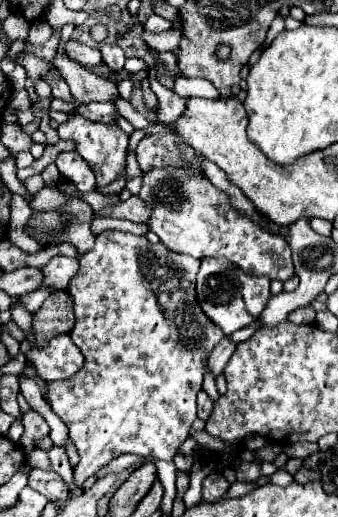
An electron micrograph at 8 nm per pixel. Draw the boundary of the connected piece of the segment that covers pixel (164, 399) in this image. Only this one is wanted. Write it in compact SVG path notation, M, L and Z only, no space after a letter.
M105 230L96 237L94 247L88 253L84 253L82 257L78 257L78 261L80 261L80 271L76 273L76 279L72 279L72 283L68 285L68 293L74 299L74 311L76 311L76 325L74 325L70 337L76 343L76 347L80 349L80 353L84 355L84 365L70 379L46 383L46 387L48 387L48 399L50 399L52 411L66 423L66 427L70 431L68 435L78 449L80 463L74 469L74 485L82 487L82 483L92 473L96 473L100 467L104 467L114 457L124 455L124 453L134 453L134 455L142 455L142 457L156 457L156 459L164 459L164 461L174 459L180 443L186 441L186 437L188 437L192 421L196 419L196 391L202 389L202 377L208 369L206 367L208 355L212 353L216 343L224 337L224 333L220 331L220 327L216 327L206 317L206 313L200 309L200 303L196 299L196 273L200 269L200 261L196 257L168 251L164 245L154 245L143 236L118 230Z

